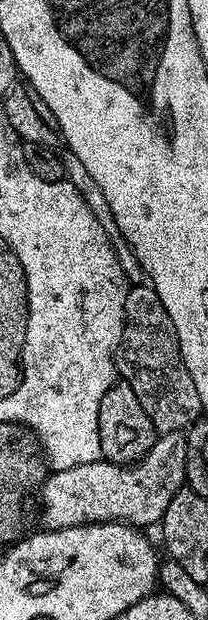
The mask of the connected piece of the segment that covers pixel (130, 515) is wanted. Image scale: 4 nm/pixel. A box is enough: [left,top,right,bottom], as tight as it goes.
[41,432,187,529]

